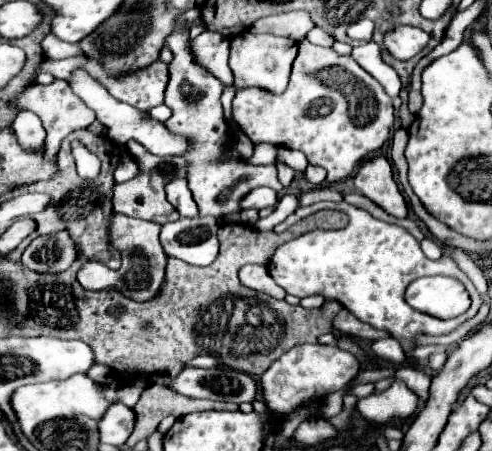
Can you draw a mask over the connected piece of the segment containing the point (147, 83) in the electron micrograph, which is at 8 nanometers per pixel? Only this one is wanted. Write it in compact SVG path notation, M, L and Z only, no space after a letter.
M75 56L75 58L65 58L65 60L43 60L41 66L39 66L39 72L51 72L55 78L63 78L63 80L69 80L69 76L73 74L73 70L85 70L89 72L89 76L97 78L101 86L105 86L117 100L121 102L127 102L143 112L151 110L153 106L159 106L163 104L163 94L165 94L165 88L167 88L167 82L169 82L169 64L167 62L161 62L161 60L155 60L153 64L149 64L149 68L141 68L141 72L125 72L125 76L111 76L109 72L105 72L103 64L97 60L97 58L87 58L87 56Z

